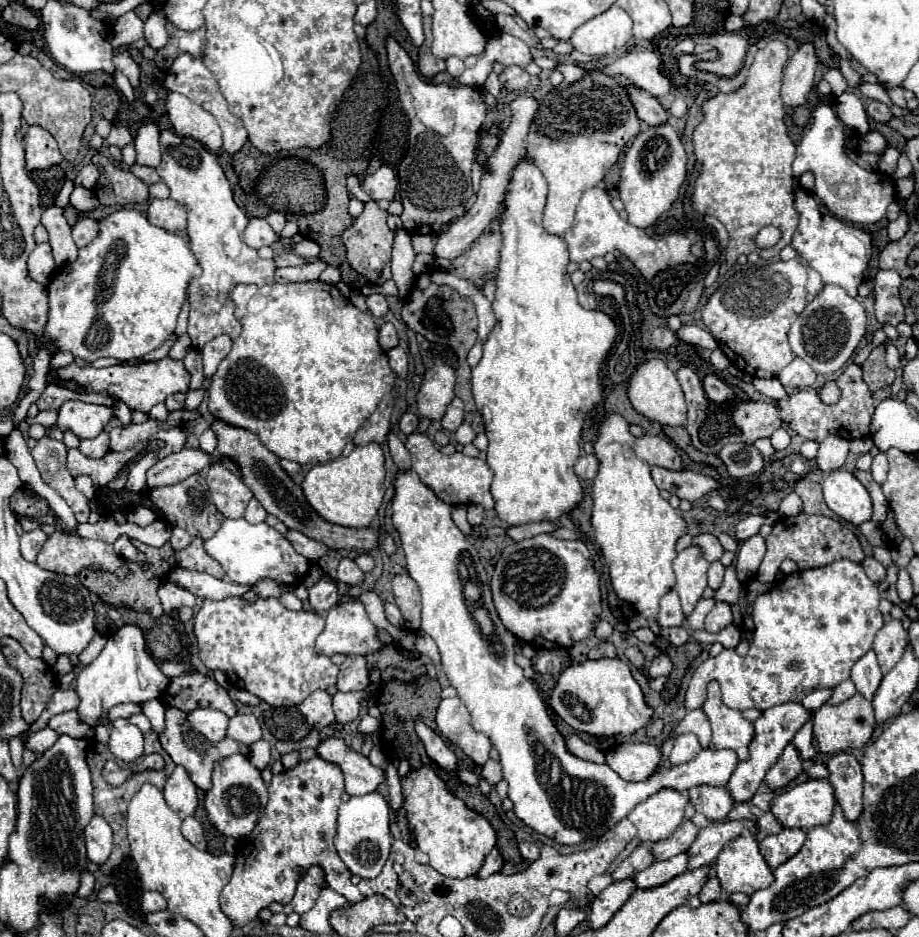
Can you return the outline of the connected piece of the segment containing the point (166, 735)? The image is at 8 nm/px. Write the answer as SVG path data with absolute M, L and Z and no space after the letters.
M165 704L165 730L159 734L159 742L163 746L163 750L171 756L171 760L179 766L183 766L189 774L189 778L195 782L195 786L199 786L201 790L209 790L211 788L211 772L213 772L213 764L225 756L231 756L235 752L239 754L249 754L249 748L233 738L225 738L217 744L205 740L205 736L201 736L199 732L193 732L193 728L187 728L185 722L185 712L179 708L169 708L169 704Z

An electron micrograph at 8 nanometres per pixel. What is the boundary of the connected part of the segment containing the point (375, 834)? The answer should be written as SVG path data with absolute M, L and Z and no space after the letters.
M371 792L365 796L351 796L347 802L341 804L337 818L335 848L351 874L357 874L365 880L379 876L391 850L389 818L391 818L389 804L379 792Z

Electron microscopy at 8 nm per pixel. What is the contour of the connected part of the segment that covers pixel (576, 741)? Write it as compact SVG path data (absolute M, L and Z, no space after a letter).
M571 734L569 738L565 738L565 744L567 744L569 752L573 752L573 756L577 756L577 758L581 758L581 760L595 762L595 764L603 764L603 762L605 762L603 752L597 750L595 746L591 746L590 743L581 740L577 734Z

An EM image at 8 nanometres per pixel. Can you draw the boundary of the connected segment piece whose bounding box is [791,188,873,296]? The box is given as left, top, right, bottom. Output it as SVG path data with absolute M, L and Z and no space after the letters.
M799 188L795 192L795 210L799 212L799 226L793 234L791 246L797 250L797 254L809 262L813 270L821 274L823 284L837 284L843 290L847 290L849 296L857 296L857 286L863 282L863 272L871 258L871 234L863 228L851 226L835 216L821 214L819 204L815 202L815 196L807 190Z

